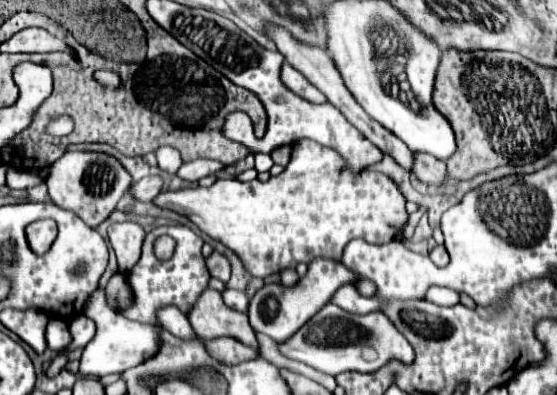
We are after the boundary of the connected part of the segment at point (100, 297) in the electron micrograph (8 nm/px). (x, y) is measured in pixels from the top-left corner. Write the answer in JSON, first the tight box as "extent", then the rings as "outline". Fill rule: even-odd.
{"extent":[79,288,157,378],"outline":[[[97,288],[89,296],[89,300],[85,302],[83,314],[89,316],[97,324],[97,334],[83,350],[83,356],[79,362],[79,374],[101,378],[107,374],[125,372],[127,368],[139,366],[141,362],[145,362],[147,358],[151,358],[155,354],[157,330],[153,326],[143,326],[139,322],[127,322],[127,318],[123,318],[117,310],[113,310],[109,306],[105,288]]]}

